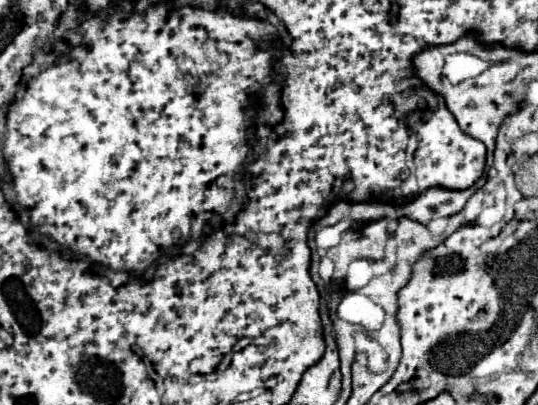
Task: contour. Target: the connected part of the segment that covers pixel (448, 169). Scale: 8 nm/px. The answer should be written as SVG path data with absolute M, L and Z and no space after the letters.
M440 105L436 112L428 116L426 124L422 124L418 130L418 140L420 140L420 146L414 154L414 162L416 162L416 178L418 178L420 192L428 188L466 190L484 174L486 146L480 140L460 130L456 118L450 114L448 108Z

